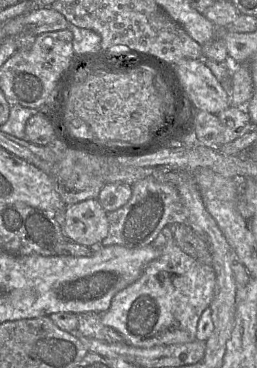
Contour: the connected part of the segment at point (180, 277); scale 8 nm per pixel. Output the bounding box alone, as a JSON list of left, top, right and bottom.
[101,226,215,348]

